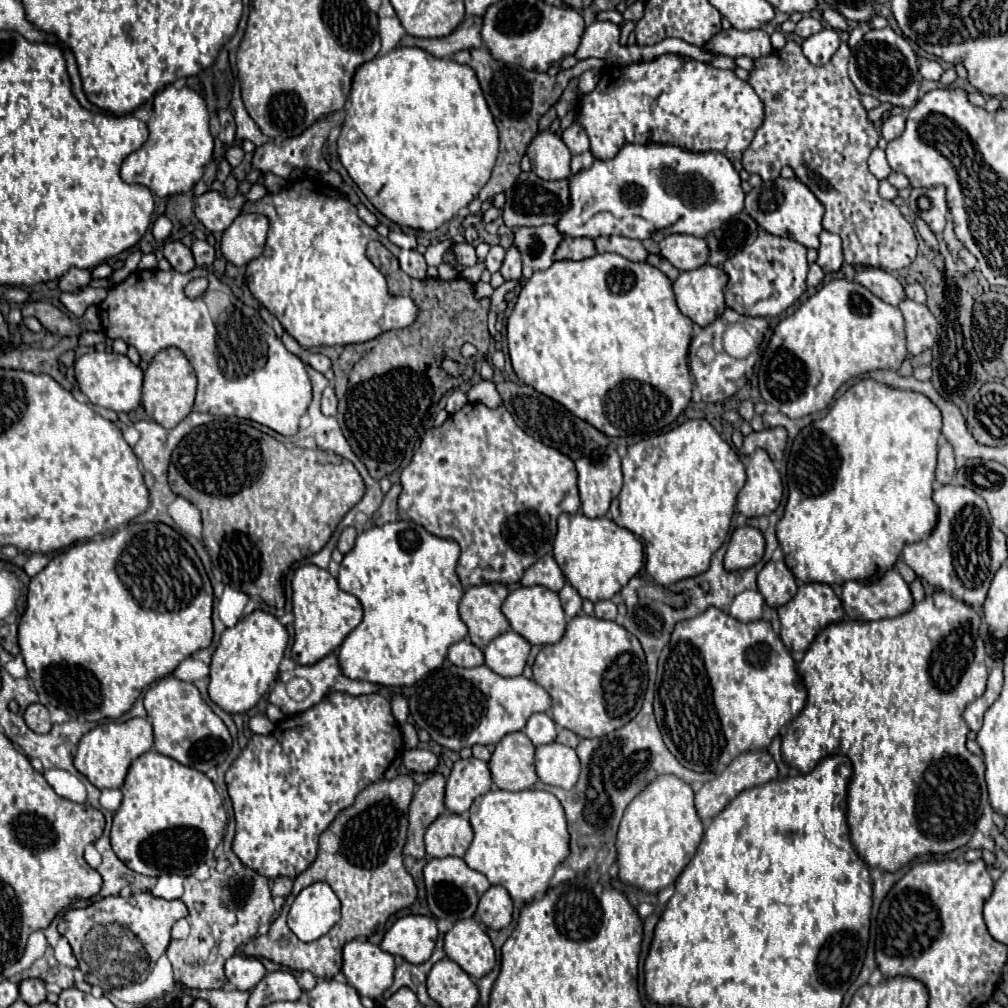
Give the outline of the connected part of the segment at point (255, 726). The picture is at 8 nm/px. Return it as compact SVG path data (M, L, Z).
M253 716L249 722L249 728L255 734L269 734L271 732L271 722L267 720L267 716Z

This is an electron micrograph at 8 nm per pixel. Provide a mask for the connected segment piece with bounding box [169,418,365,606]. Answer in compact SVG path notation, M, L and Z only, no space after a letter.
M217 418L191 430L173 450L169 486L177 496L187 498L199 508L203 516L203 544L213 564L219 564L223 584L247 596L261 596L269 606L275 606L275 598L279 596L273 586L279 586L291 564L319 552L345 512L365 494L365 484L349 460L319 464L315 450L287 448L239 418Z

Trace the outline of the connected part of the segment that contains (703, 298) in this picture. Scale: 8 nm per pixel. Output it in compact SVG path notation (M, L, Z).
M705 264L691 272L681 272L673 282L679 310L699 326L709 326L725 312L725 286L729 278L717 266Z

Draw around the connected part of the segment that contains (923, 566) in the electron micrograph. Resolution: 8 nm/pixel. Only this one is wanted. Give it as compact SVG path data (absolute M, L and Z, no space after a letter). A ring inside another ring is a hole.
M937 484L933 502L939 508L935 530L927 540L905 546L903 560L927 584L951 592L965 604L983 604L995 570L1007 560L1005 536L993 526L985 500L969 488Z

